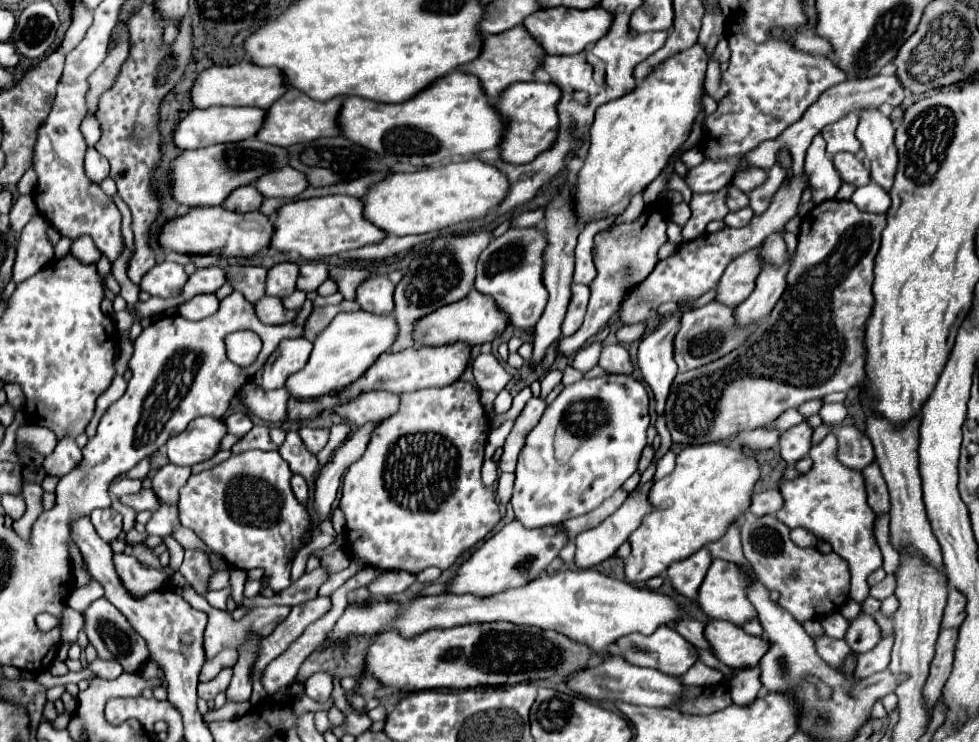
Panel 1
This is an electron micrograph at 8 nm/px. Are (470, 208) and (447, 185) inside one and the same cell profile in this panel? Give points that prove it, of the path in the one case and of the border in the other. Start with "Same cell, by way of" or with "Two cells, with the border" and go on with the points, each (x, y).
Same cell, by way of (473, 206)

